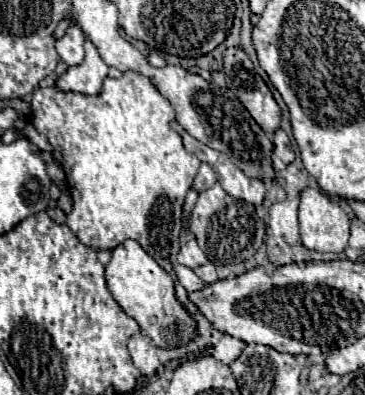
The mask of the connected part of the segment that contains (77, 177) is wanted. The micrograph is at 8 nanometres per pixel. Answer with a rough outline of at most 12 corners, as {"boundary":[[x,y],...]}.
{"boundary":[[149,78],[33,92],[93,250],[179,246],[201,162]]}

